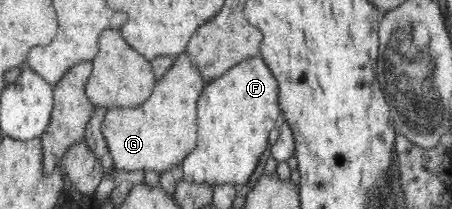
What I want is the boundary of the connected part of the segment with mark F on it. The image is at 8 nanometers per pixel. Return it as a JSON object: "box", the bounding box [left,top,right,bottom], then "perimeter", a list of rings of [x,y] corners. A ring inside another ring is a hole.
{"box":[183,54,281,186],"perimeter":[[[260,54],[245,58],[228,69],[224,75],[206,82],[196,103],[198,131],[196,145],[183,161],[184,178],[188,182],[218,186],[223,184],[246,184],[252,177],[260,156],[268,147],[268,135],[281,117],[278,84]]]}

